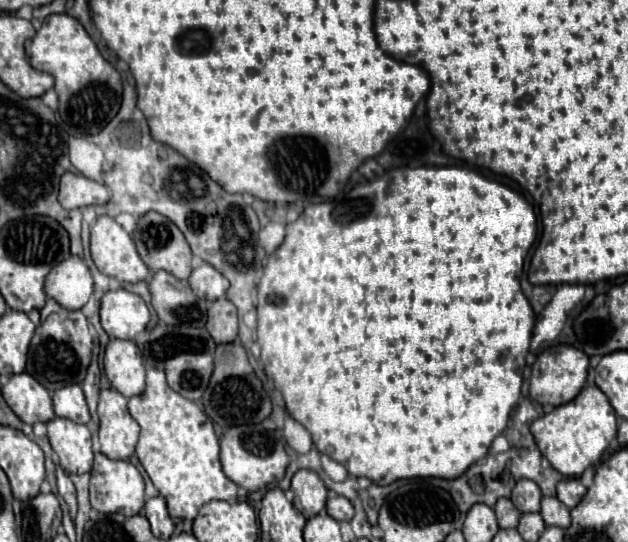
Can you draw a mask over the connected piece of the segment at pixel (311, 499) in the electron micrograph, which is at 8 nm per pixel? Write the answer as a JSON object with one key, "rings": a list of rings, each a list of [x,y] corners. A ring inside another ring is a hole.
{"rings":[[[298,470],[292,478],[294,506],[306,516],[312,518],[326,508],[328,488],[320,480],[320,476],[312,470]]]}

